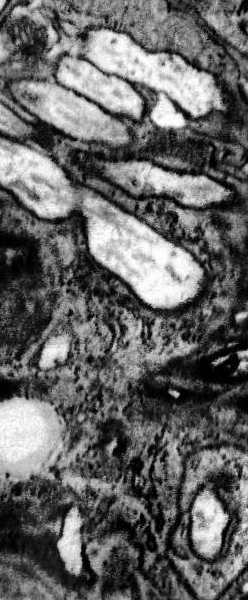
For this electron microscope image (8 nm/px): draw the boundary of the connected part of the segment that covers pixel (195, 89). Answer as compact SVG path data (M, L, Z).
M107 26L101 28L85 28L83 30L83 50L81 58L93 62L105 74L115 74L131 84L143 84L155 94L165 94L173 100L187 116L199 120L207 118L211 112L229 112L229 94L223 90L223 84L211 72L199 70L189 64L177 52L151 52L135 42L127 32L119 32Z

